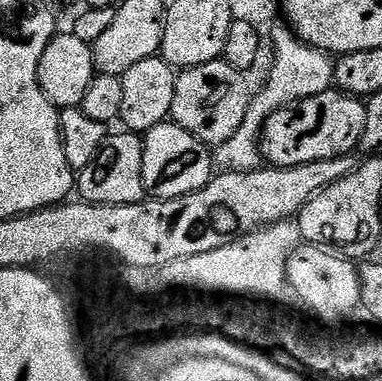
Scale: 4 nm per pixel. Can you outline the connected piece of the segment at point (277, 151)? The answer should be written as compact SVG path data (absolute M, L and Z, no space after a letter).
M331 88L311 98L302 98L268 116L260 139L262 157L271 167L276 167L312 164L316 160L354 154L364 136L365 123L366 102Z

